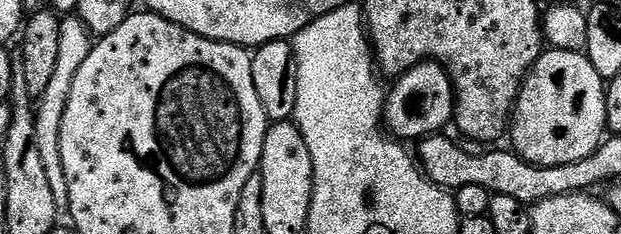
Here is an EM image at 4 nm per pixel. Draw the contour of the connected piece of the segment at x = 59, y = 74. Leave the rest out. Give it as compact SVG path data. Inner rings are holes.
M65 18L61 21L59 42L61 53L59 63L55 66L55 75L51 78L51 83L47 85L47 90L43 90L43 94L35 104L35 139L39 141L39 154L43 158L43 167L45 167L47 179L55 197L55 210L58 217L65 218L69 215L71 197L67 191L67 174L63 174L63 158L59 154L59 130L63 130L63 112L67 110L71 82L75 82L75 74L79 66L83 66L91 47L91 33L80 18Z

